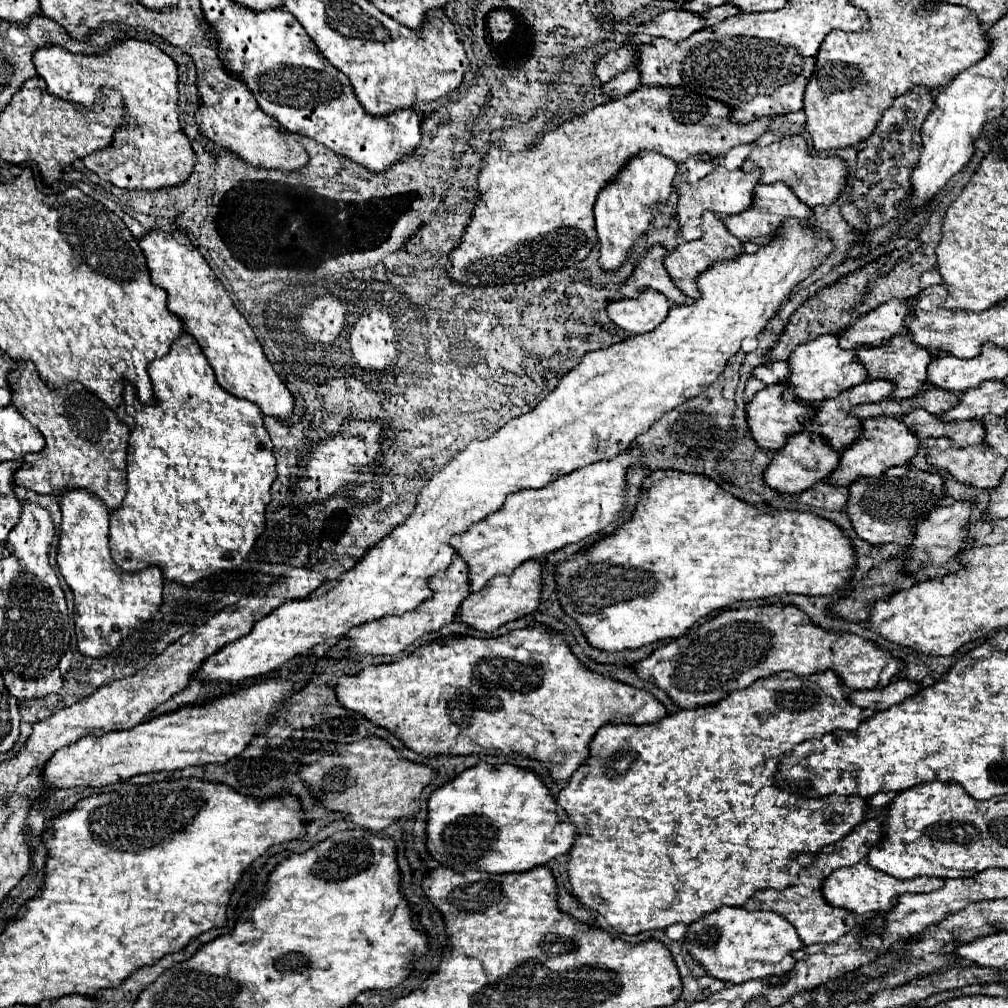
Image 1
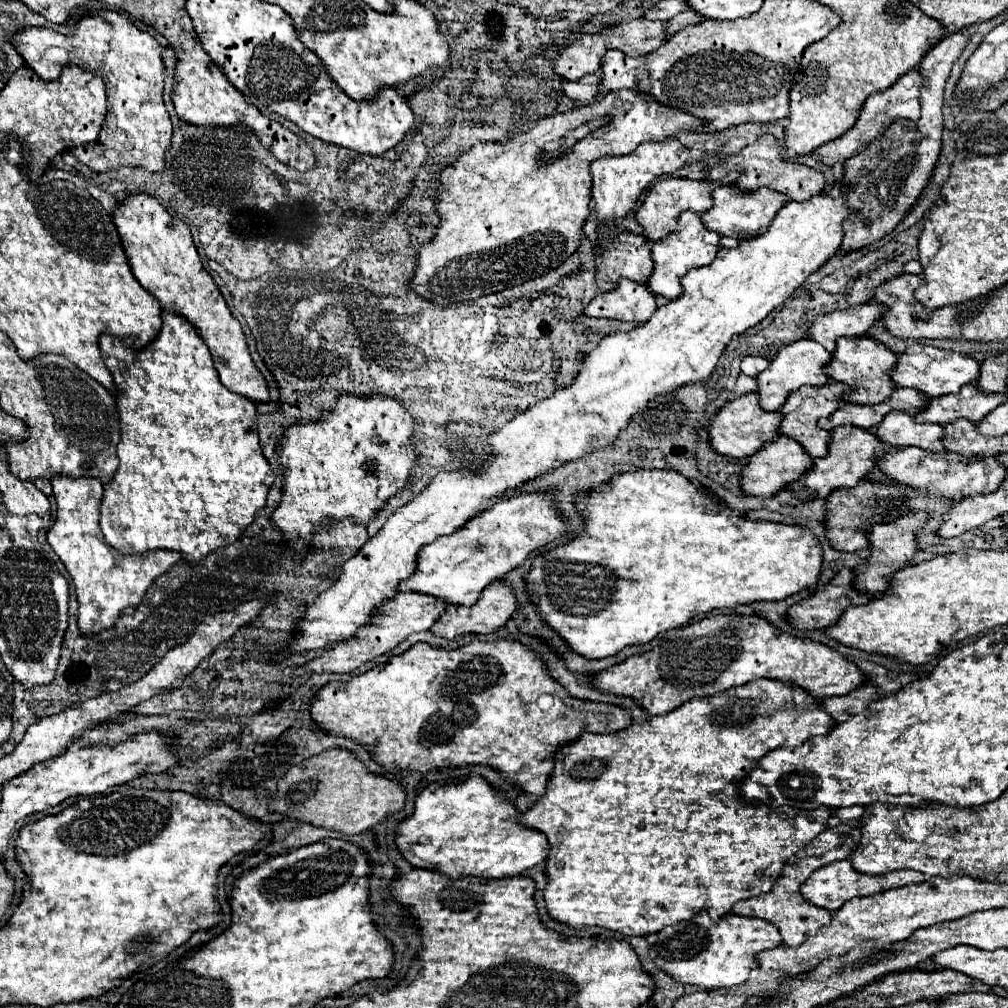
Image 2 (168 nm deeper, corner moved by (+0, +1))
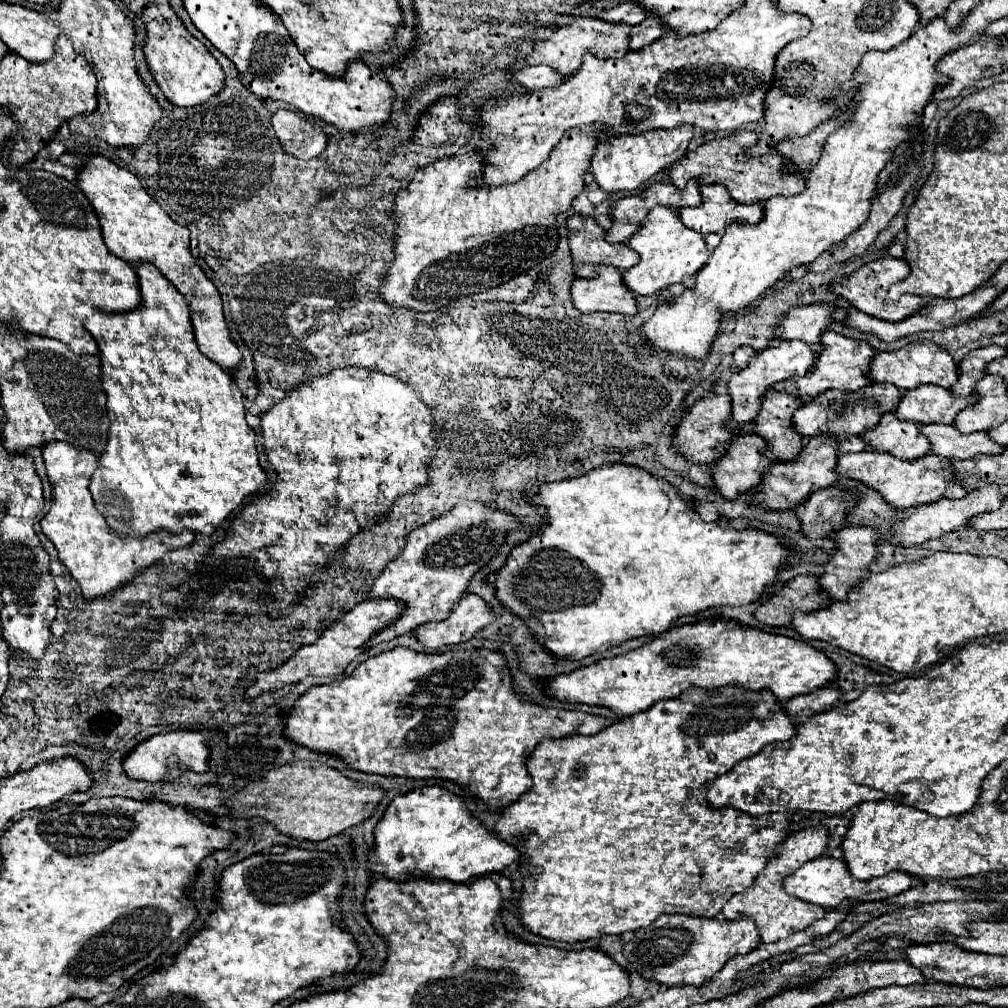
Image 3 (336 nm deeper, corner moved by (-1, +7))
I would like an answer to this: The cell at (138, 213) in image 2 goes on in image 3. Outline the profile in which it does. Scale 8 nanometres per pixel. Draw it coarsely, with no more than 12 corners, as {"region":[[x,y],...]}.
{"region":[[111,159],[77,171],[107,249],[187,299],[199,351],[231,371],[217,287],[175,223]]}

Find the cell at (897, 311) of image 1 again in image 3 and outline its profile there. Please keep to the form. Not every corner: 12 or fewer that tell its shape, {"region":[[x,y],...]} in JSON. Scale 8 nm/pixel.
{"region":[[827,303],[789,309],[775,339],[823,349],[821,333],[845,317]]}

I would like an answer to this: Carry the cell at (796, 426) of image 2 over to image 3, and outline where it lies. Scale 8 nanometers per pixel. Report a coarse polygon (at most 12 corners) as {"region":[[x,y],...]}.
{"region":[[769,389],[753,433],[765,439],[763,455],[791,461],[803,437],[791,427],[803,401]]}

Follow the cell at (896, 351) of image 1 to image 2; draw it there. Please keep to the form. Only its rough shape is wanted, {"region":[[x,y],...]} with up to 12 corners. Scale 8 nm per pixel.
{"region":[[842,337],[826,371],[874,405],[896,389],[898,353],[872,337]]}

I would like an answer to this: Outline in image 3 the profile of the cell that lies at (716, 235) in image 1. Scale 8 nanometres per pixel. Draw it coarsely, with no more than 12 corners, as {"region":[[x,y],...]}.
{"region":[[669,207],[651,209],[627,241],[635,295],[695,275],[709,259],[697,231]]}

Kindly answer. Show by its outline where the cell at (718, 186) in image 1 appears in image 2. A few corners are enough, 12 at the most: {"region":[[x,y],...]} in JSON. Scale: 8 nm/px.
{"region":[[670,177],[648,191],[636,221],[648,241],[674,233],[678,215],[712,207],[724,183]]}

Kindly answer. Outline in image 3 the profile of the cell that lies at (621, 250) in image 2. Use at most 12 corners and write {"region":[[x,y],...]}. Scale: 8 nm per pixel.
{"region":[[593,217],[565,221],[573,273],[593,277],[593,265],[621,271],[639,261],[623,243],[607,243]]}

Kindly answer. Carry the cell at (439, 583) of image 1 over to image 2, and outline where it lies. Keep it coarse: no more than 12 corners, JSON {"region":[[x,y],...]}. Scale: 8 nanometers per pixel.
{"region":[[398,593],[370,625],[294,675],[350,673],[428,631],[446,601]]}

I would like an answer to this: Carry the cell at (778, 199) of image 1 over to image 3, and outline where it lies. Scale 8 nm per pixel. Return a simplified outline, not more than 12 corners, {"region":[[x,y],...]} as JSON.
{"region":[[723,185],[701,187],[699,207],[679,209],[685,227],[723,233],[729,223],[759,223],[763,205],[729,197]]}

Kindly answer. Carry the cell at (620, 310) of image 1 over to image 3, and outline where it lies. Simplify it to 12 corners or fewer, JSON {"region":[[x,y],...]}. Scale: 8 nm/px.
{"region":[[597,265],[575,277],[573,305],[583,313],[637,315],[621,271]]}

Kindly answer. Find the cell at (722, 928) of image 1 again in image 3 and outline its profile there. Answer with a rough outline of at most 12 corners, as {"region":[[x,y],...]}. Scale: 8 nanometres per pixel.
{"region":[[661,915],[623,943],[645,979],[703,985],[759,929],[739,921]]}

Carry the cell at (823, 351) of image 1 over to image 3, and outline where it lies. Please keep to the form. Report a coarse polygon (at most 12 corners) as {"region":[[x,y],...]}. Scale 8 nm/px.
{"region":[[777,341],[727,381],[729,431],[751,423],[763,393],[803,377],[817,353]]}

